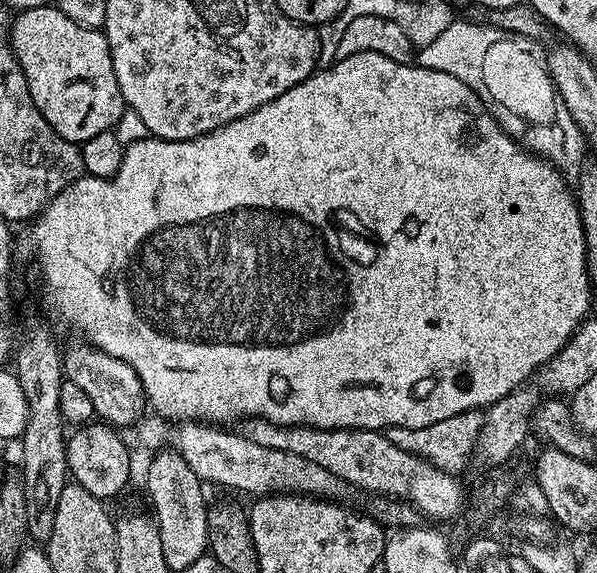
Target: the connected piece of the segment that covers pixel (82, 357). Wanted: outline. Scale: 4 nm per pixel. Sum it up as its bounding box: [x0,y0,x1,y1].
[64,340,148,428]

